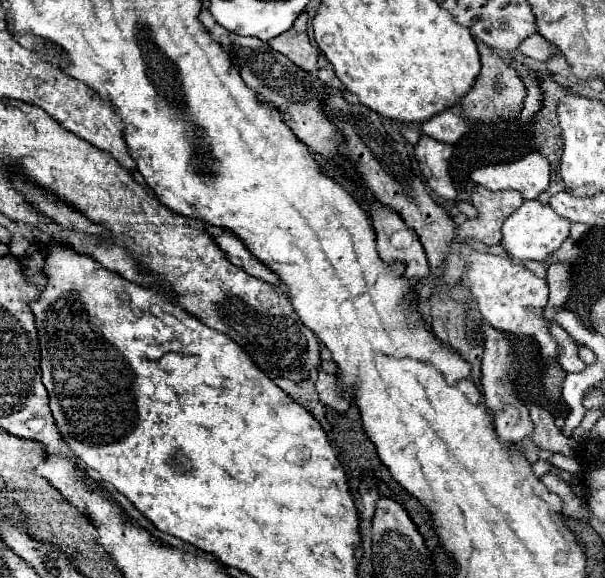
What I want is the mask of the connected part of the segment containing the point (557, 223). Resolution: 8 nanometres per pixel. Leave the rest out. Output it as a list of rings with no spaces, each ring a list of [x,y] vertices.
[[[525,201],[505,223],[501,229],[501,247],[507,251],[507,257],[515,263],[523,261],[545,261],[547,255],[567,239],[569,235],[569,221],[559,217],[549,205],[541,205],[539,201]]]

